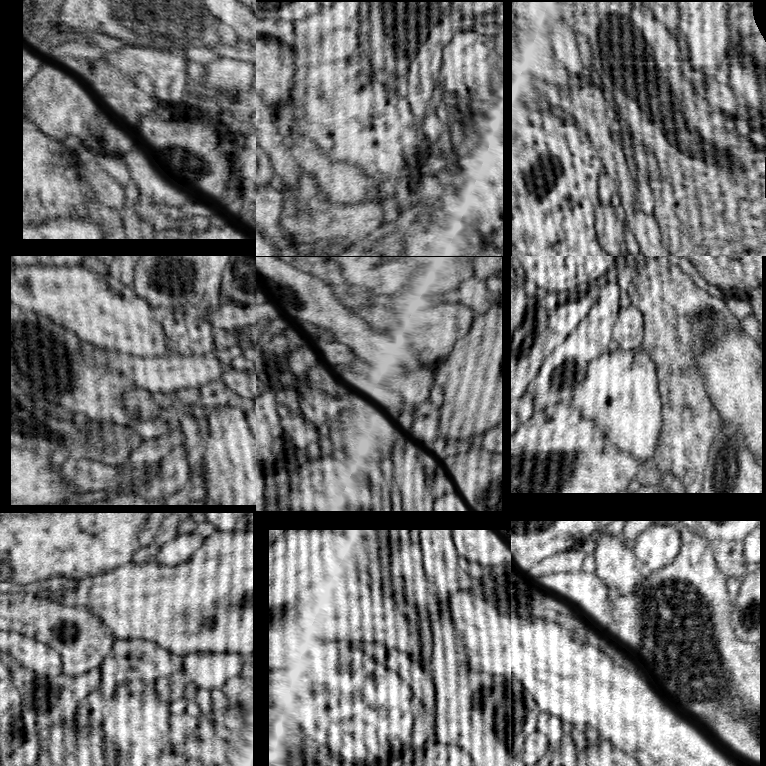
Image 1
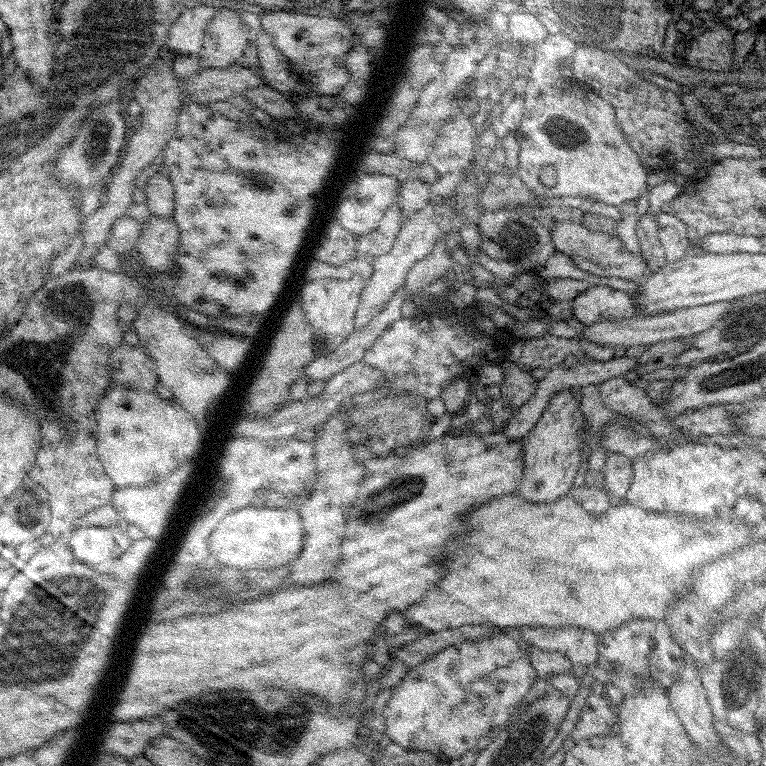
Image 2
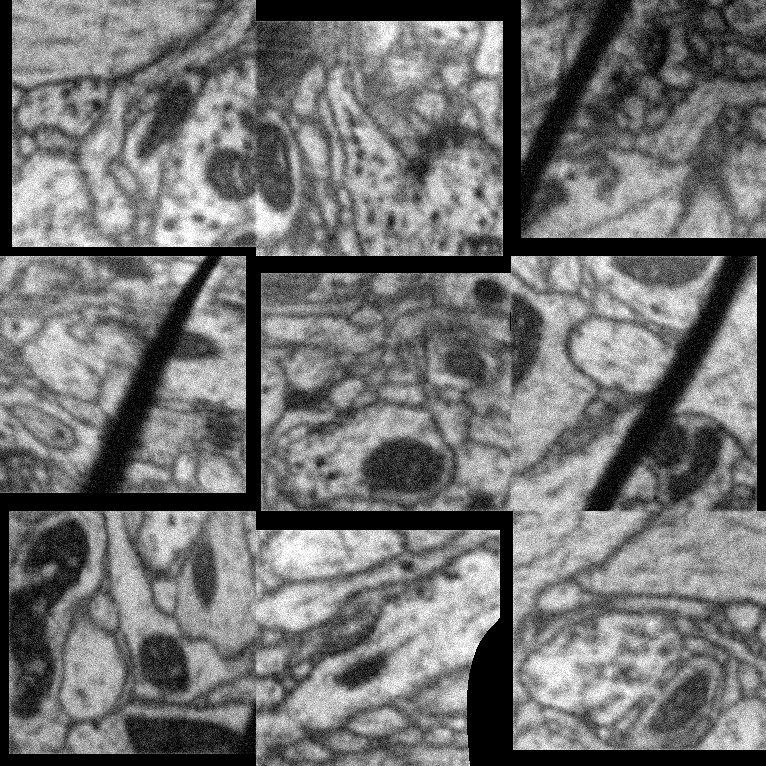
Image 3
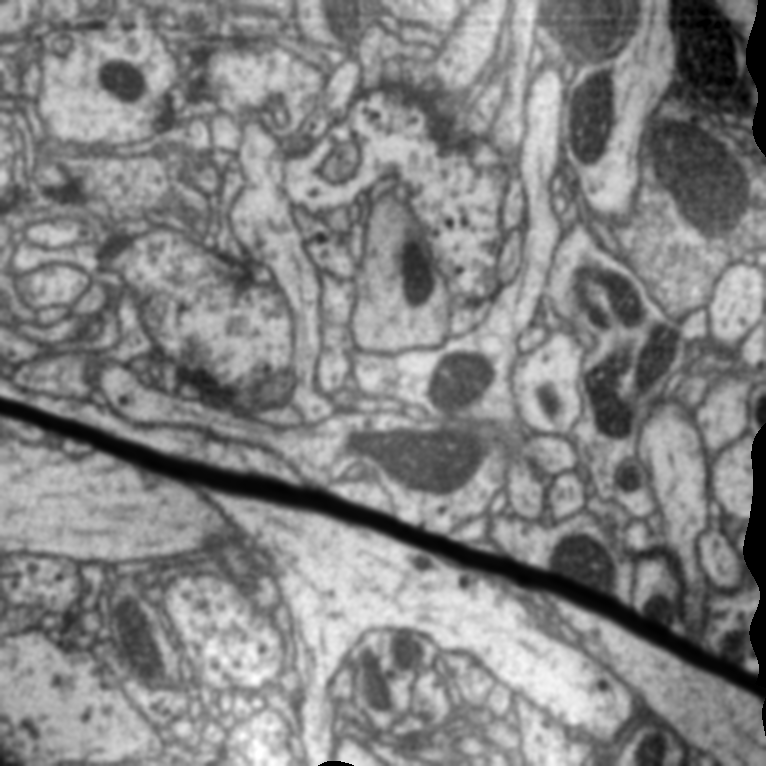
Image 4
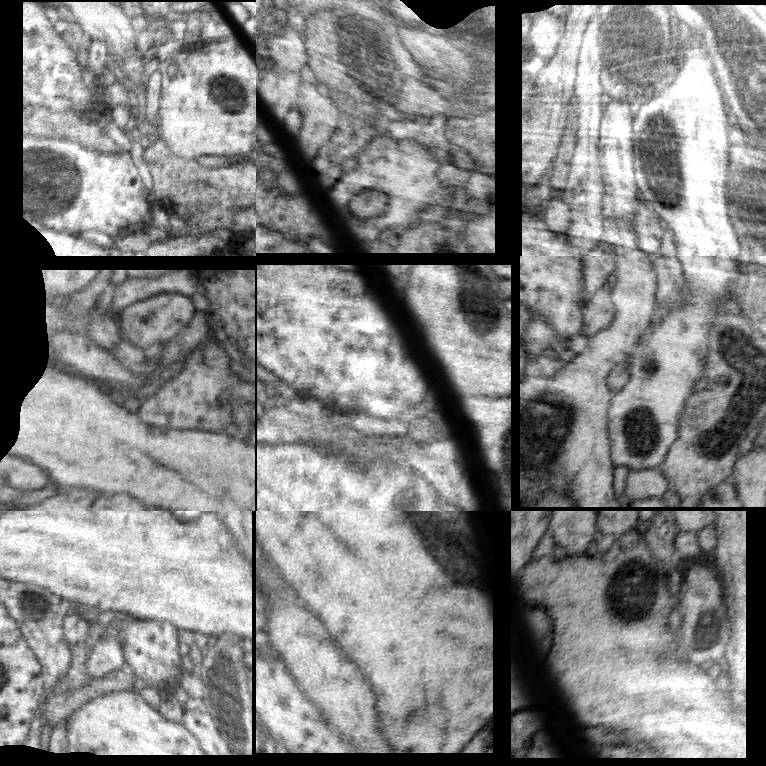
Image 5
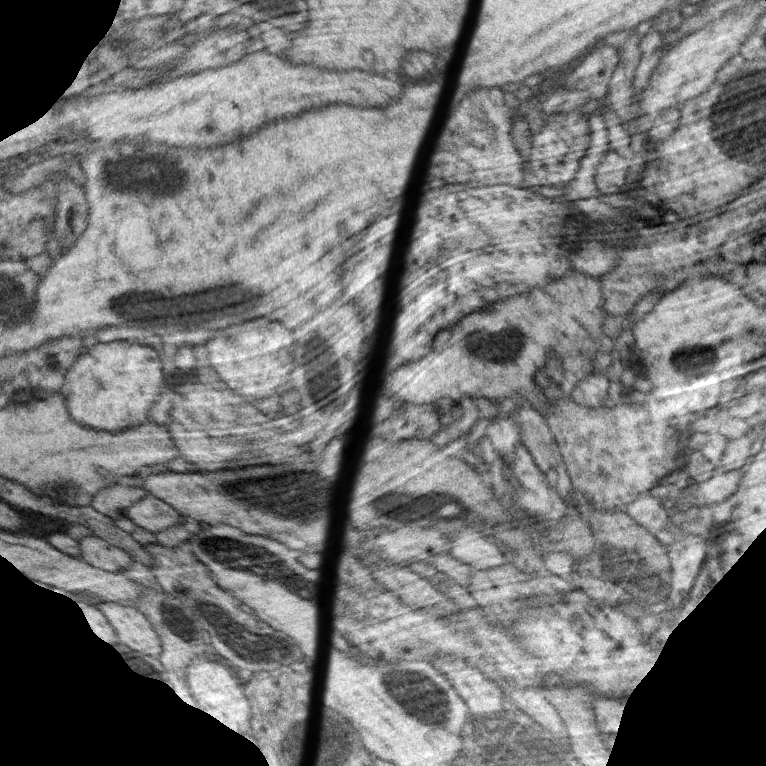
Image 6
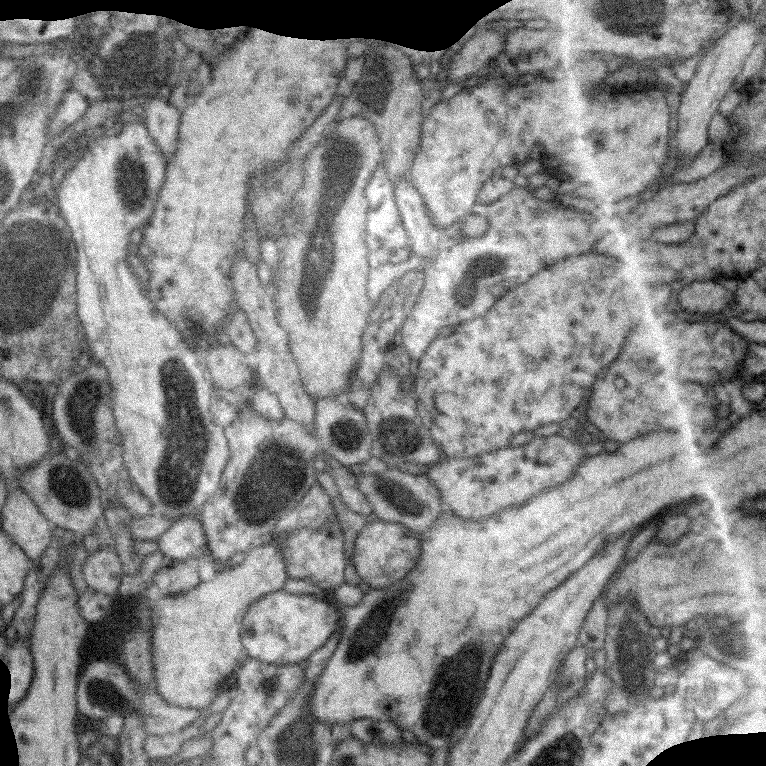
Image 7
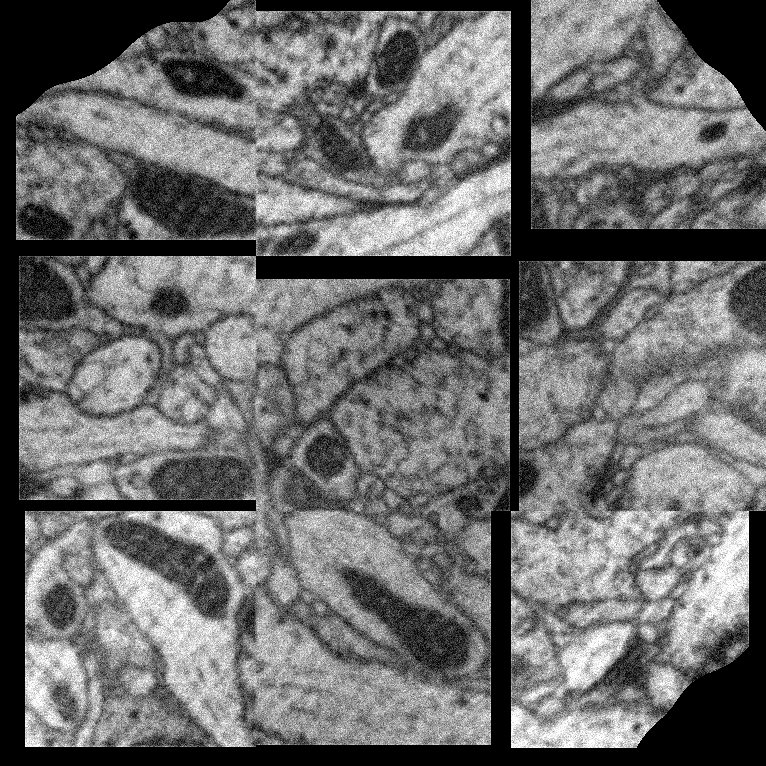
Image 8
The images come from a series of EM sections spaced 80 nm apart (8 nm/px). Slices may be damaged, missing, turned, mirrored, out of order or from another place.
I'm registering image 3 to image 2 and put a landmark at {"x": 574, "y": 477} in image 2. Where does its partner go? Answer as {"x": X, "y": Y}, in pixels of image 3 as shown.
{"x": 733, "y": 225}

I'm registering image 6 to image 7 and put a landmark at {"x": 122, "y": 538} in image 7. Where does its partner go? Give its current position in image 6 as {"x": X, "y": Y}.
{"x": 140, "y": 555}

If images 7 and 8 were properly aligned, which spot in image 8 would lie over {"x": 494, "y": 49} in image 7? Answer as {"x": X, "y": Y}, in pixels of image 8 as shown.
{"x": 640, "y": 598}

